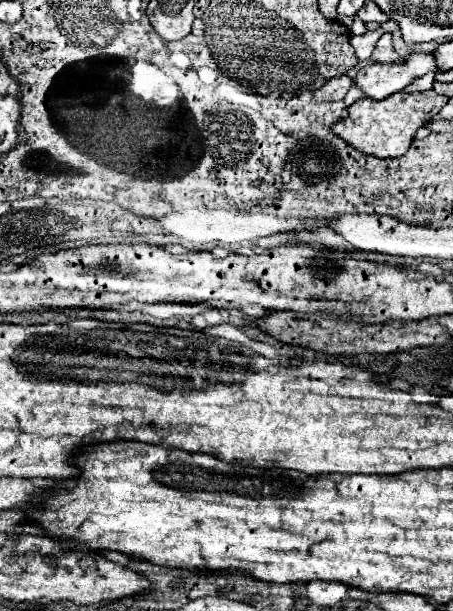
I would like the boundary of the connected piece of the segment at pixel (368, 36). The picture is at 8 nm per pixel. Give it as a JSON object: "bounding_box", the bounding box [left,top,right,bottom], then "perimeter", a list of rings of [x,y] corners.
{"bounding_box":[350,28,384,62],"perimeter":[[[378,28],[378,30],[366,32],[366,34],[362,34],[362,36],[350,36],[350,44],[352,44],[352,48],[356,50],[356,58],[358,58],[360,62],[368,62],[368,60],[370,60],[372,50],[374,50],[374,46],[376,46],[376,42],[378,42],[378,38],[380,38],[382,34],[384,34],[384,30]]]}

